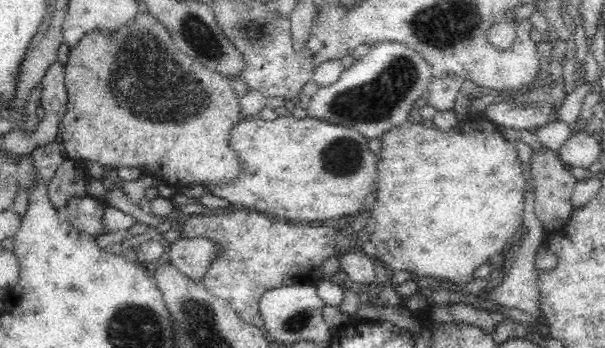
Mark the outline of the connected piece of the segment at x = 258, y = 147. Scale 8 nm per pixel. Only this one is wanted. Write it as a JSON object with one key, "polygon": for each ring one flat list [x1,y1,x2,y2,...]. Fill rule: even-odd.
{"polygon":[[281,112,280,117,274,121,259,117,243,118,232,128,229,136,230,148,241,161,241,176,229,186,210,186,206,193,212,193,234,204,246,205,250,210,267,211,304,223,337,219,343,215,352,218,364,210,366,197,375,188,378,158,368,148,370,140,357,129,314,117,296,120,291,114]]}

